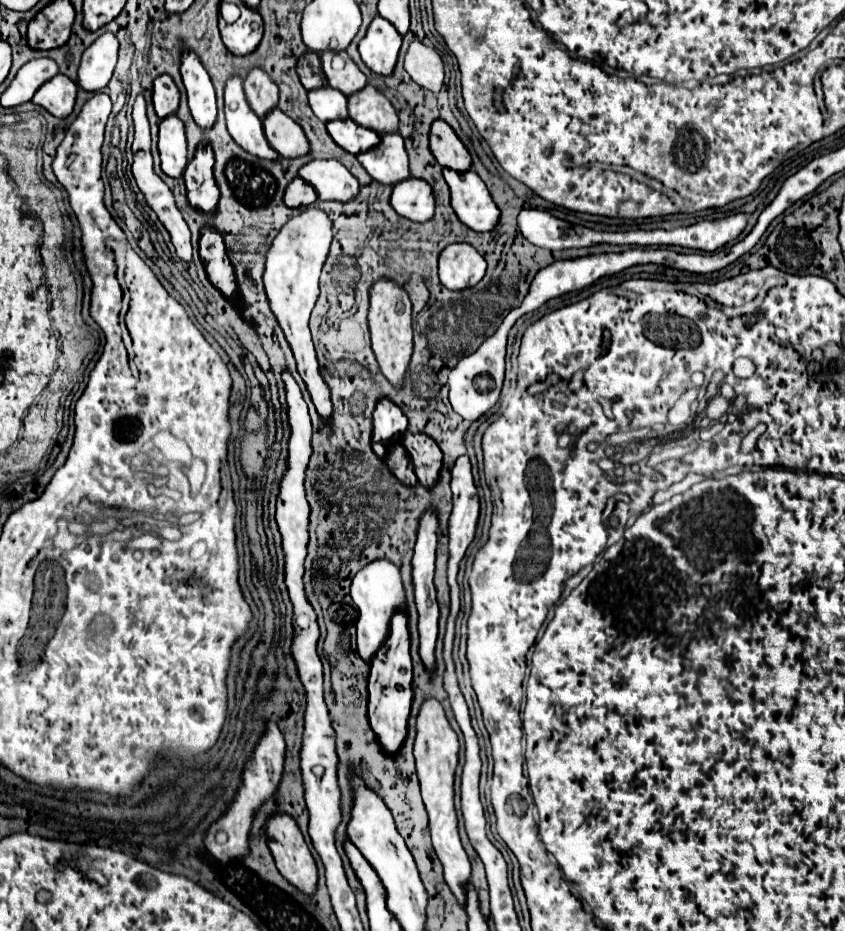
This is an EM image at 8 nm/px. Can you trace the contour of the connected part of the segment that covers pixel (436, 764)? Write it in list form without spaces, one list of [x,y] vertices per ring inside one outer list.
[[[430,697],[422,703],[416,719],[416,741],[414,741],[416,773],[422,787],[422,799],[430,815],[430,833],[434,849],[444,865],[444,879],[458,903],[464,907],[464,881],[470,879],[470,861],[458,835],[458,819],[454,811],[454,769],[458,763],[458,737],[452,731],[442,705]]]

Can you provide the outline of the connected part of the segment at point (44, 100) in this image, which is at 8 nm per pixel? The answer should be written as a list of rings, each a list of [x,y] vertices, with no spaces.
[[[64,75],[52,77],[48,85],[42,85],[36,91],[36,97],[32,99],[34,105],[46,109],[54,117],[68,117],[74,109],[74,99],[76,99],[76,83],[68,81]]]

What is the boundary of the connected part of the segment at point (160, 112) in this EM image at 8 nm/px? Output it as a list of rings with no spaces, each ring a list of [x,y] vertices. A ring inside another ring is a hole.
[[[160,75],[154,79],[154,109],[160,119],[176,113],[180,93],[170,75]]]

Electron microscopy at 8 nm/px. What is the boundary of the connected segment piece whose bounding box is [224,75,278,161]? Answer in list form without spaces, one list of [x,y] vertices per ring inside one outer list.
[[[234,75],[224,85],[224,113],[228,121],[228,133],[232,139],[248,153],[260,159],[276,159],[278,153],[268,145],[262,129],[260,117],[250,109],[244,89],[242,77]]]

